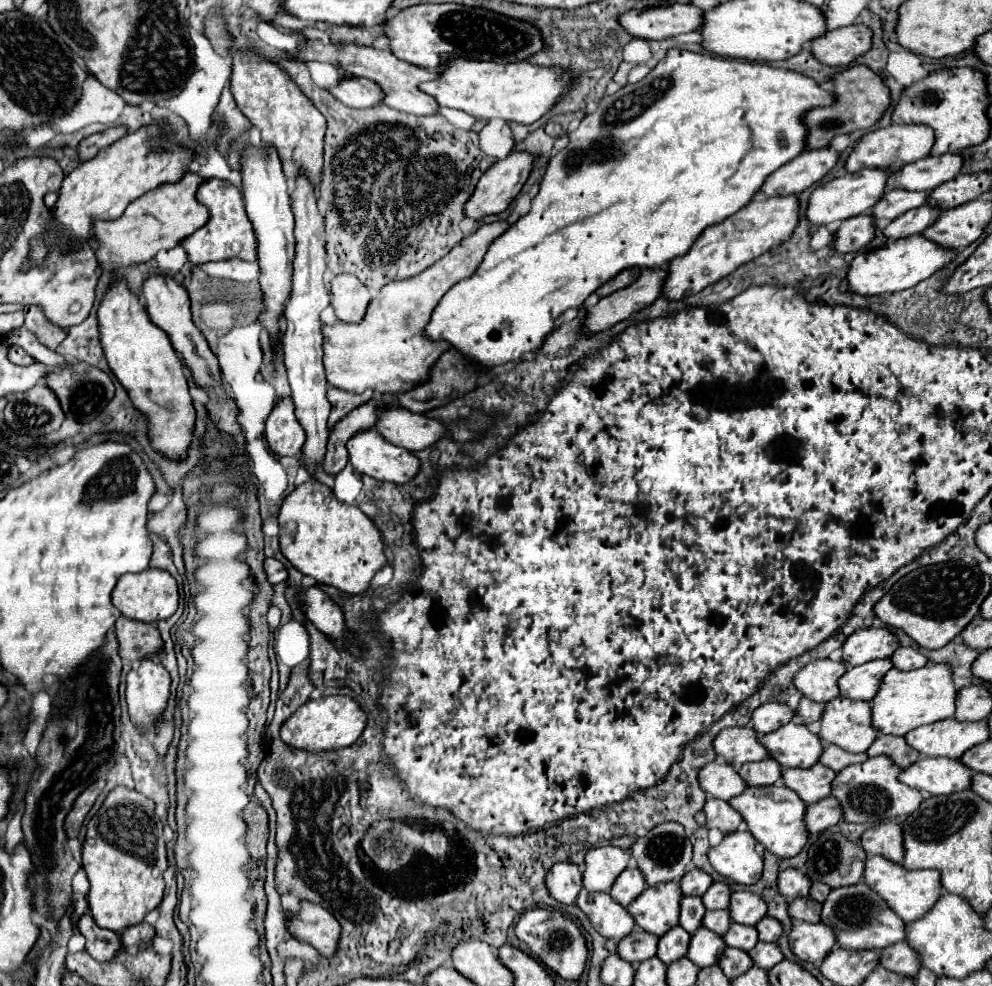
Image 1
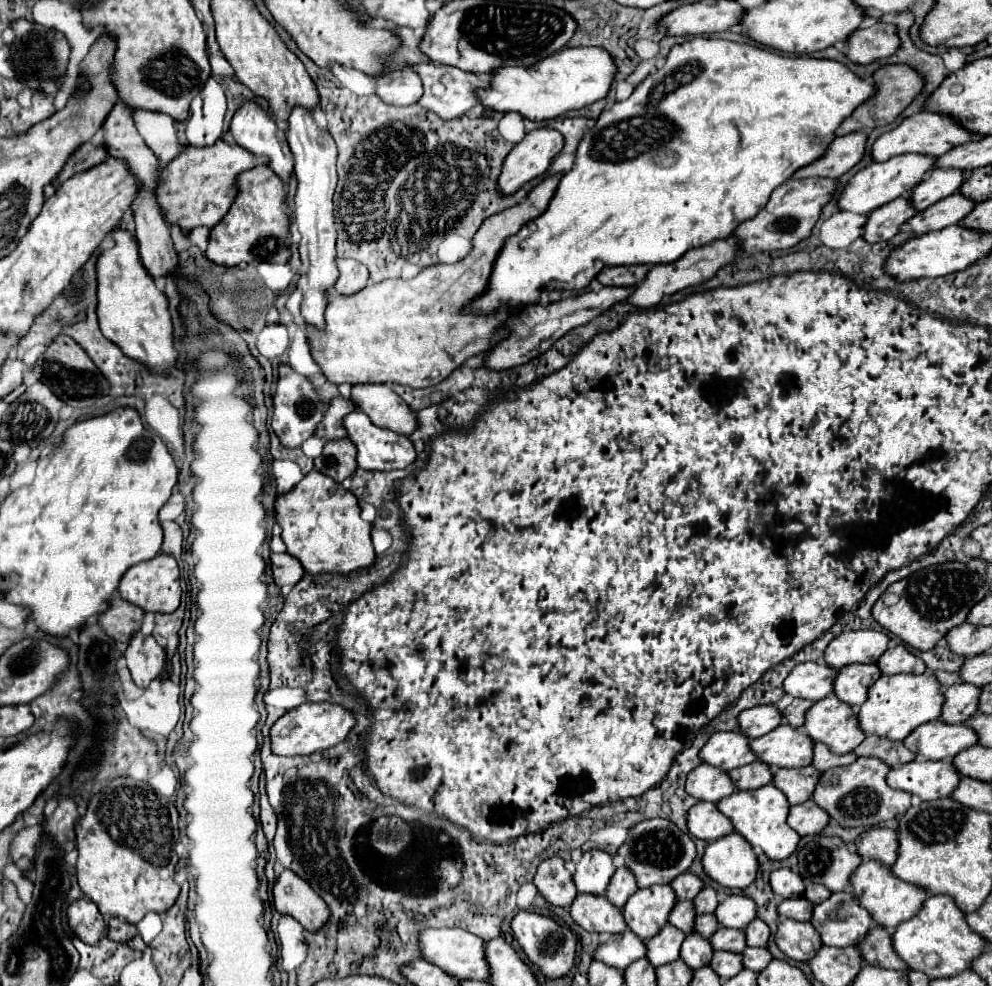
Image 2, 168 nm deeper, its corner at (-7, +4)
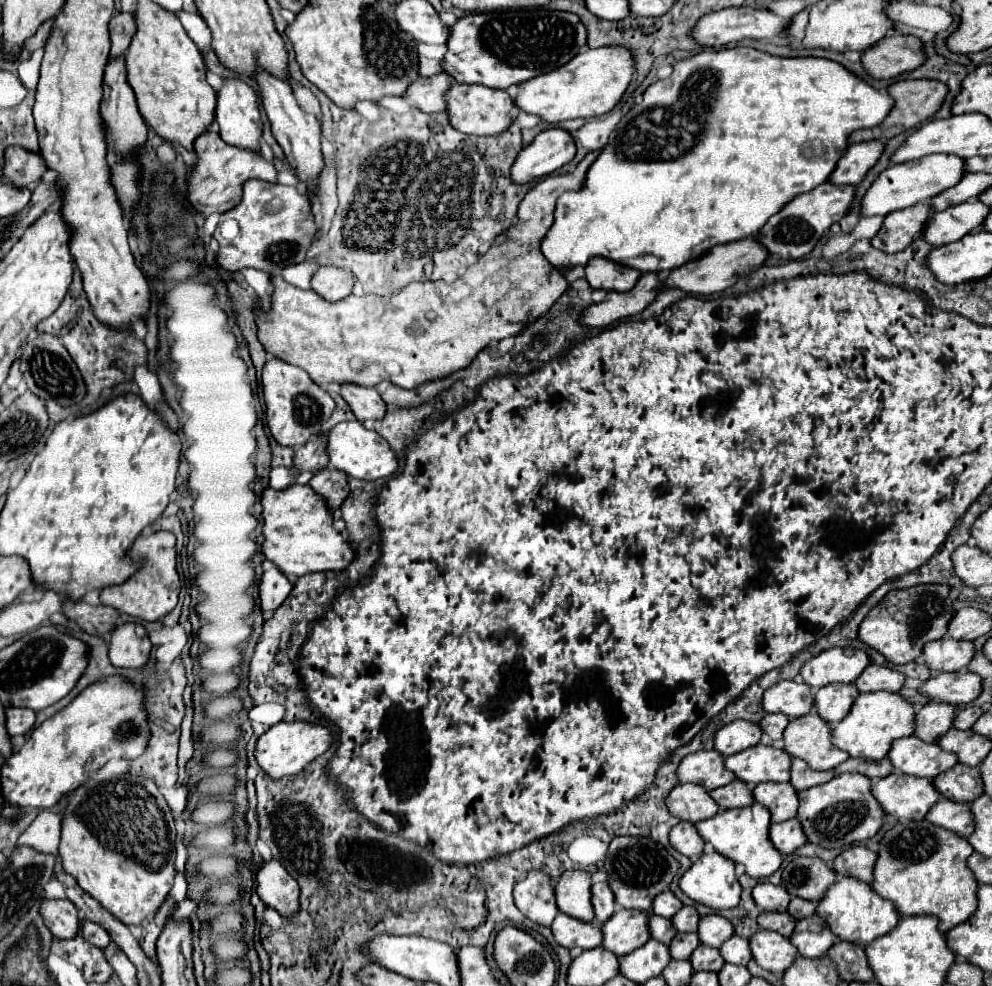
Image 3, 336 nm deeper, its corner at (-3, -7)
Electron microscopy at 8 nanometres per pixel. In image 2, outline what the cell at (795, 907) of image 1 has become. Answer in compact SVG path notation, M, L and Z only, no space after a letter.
M797 897L797 899L781 901L779 907L777 907L777 913L779 913L781 917L789 917L789 919L795 919L795 921L811 921L813 907L815 907L815 905L807 903L807 899Z

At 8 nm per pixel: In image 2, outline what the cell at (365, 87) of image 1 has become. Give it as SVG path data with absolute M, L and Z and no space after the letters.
M411 69L379 75L375 81L375 91L387 105L413 105L423 95L421 79Z

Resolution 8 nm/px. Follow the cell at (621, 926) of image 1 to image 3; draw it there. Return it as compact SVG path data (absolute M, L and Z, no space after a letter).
M557 914L551 924L553 938L563 948L597 948L601 944L601 928L593 922L581 922L575 918L567 918L567 914Z

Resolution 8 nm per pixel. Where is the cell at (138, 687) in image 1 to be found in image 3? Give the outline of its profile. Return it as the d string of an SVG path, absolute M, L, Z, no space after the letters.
M125 622L119 624L109 638L109 660L115 666L135 668L143 666L149 660L151 642L145 626Z

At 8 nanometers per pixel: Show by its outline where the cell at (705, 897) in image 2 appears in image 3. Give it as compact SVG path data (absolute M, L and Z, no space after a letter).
M683 906L673 918L671 918L673 926L677 932L697 932L697 922L699 922L699 914L695 908L691 906Z

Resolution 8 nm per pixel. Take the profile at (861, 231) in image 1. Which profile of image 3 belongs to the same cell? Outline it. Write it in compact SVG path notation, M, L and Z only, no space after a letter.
M919 202L899 212L885 216L881 230L871 238L871 244L883 252L901 252L907 248L925 228L929 214L933 212L931 202Z

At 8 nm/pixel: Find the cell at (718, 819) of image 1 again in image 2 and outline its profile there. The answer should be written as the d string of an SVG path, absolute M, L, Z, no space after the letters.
M703 801L695 803L689 809L687 827L693 837L705 839L705 841L715 841L733 831L731 821L727 821L727 817L717 809L717 805L703 803Z

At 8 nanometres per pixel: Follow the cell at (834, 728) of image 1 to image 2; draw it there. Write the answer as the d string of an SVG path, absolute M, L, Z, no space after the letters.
M835 695L817 701L807 711L805 729L815 743L825 743L839 755L851 753L865 739L863 731L859 731L855 709Z

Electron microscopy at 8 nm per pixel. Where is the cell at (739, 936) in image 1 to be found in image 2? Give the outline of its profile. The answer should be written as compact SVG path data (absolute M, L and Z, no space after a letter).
M719 927L717 933L711 937L713 949L723 949L723 951L733 951L733 953L743 953L747 943L743 929L729 929L729 927Z

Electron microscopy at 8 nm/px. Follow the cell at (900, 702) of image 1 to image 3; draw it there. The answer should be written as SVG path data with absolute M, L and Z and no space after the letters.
M891 692L859 694L849 714L833 728L833 744L839 746L839 750L845 750L851 758L881 760L887 756L893 740L913 734L915 730L913 718L915 718L913 706L899 694Z

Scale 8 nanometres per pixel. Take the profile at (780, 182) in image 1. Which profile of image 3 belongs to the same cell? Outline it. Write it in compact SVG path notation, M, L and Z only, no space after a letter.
M871 140L863 144L851 144L843 158L837 162L835 172L831 174L831 184L853 184L857 186L865 174L877 164L885 150L885 142Z

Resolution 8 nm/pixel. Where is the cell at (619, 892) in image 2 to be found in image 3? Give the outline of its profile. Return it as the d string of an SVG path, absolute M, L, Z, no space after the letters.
M607 882L591 884L591 902L595 908L595 918L601 924L607 922L607 918L611 918L611 914L615 912L615 898L613 898L613 892Z

